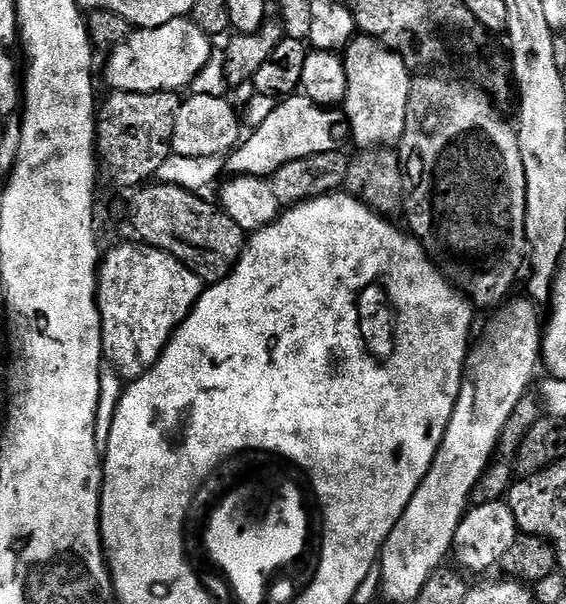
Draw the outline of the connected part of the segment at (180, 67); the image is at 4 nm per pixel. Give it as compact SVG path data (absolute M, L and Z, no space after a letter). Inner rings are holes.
M177 18L160 28L135 29L109 51L106 62L106 82L111 91L120 92L182 92L209 62L212 38L190 18Z

